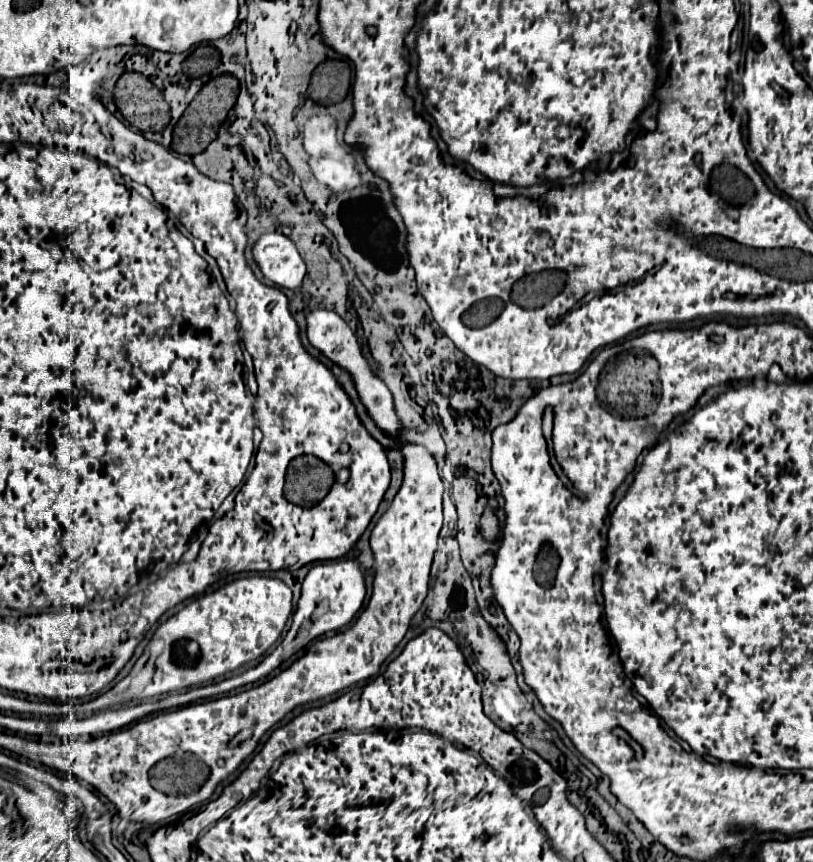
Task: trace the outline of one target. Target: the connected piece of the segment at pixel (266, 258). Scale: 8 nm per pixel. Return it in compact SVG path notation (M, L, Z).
M265 234L253 246L253 256L267 280L281 288L297 288L305 278L305 262L295 244L279 234Z

